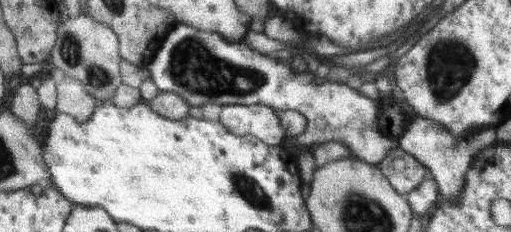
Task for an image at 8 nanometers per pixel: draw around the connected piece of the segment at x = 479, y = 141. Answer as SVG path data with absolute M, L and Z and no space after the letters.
M412 116L405 125L402 137L398 139L399 148L417 159L432 175L442 199L456 199L464 185L464 176L472 160L479 151L495 144L495 128L486 127L468 134L466 138L454 138L448 129L435 121Z

